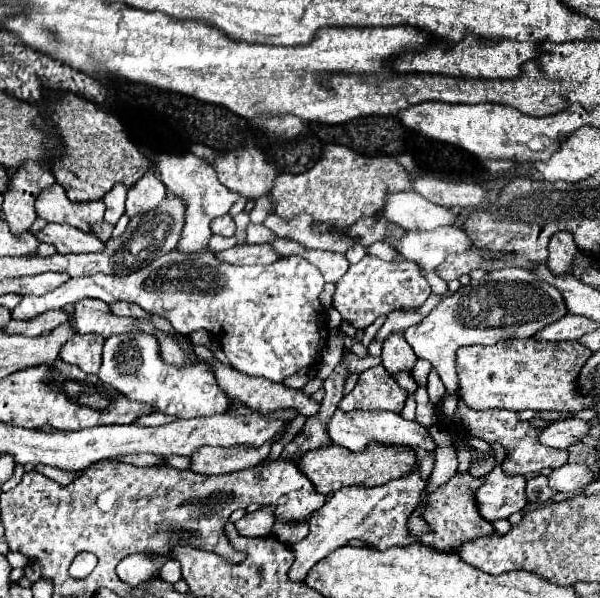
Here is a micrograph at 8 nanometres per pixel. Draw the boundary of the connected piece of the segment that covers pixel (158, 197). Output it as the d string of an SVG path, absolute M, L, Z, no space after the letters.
M155 171L145 173L129 191L127 191L127 217L133 219L149 209L157 209L159 203L167 197L165 185L155 175Z

